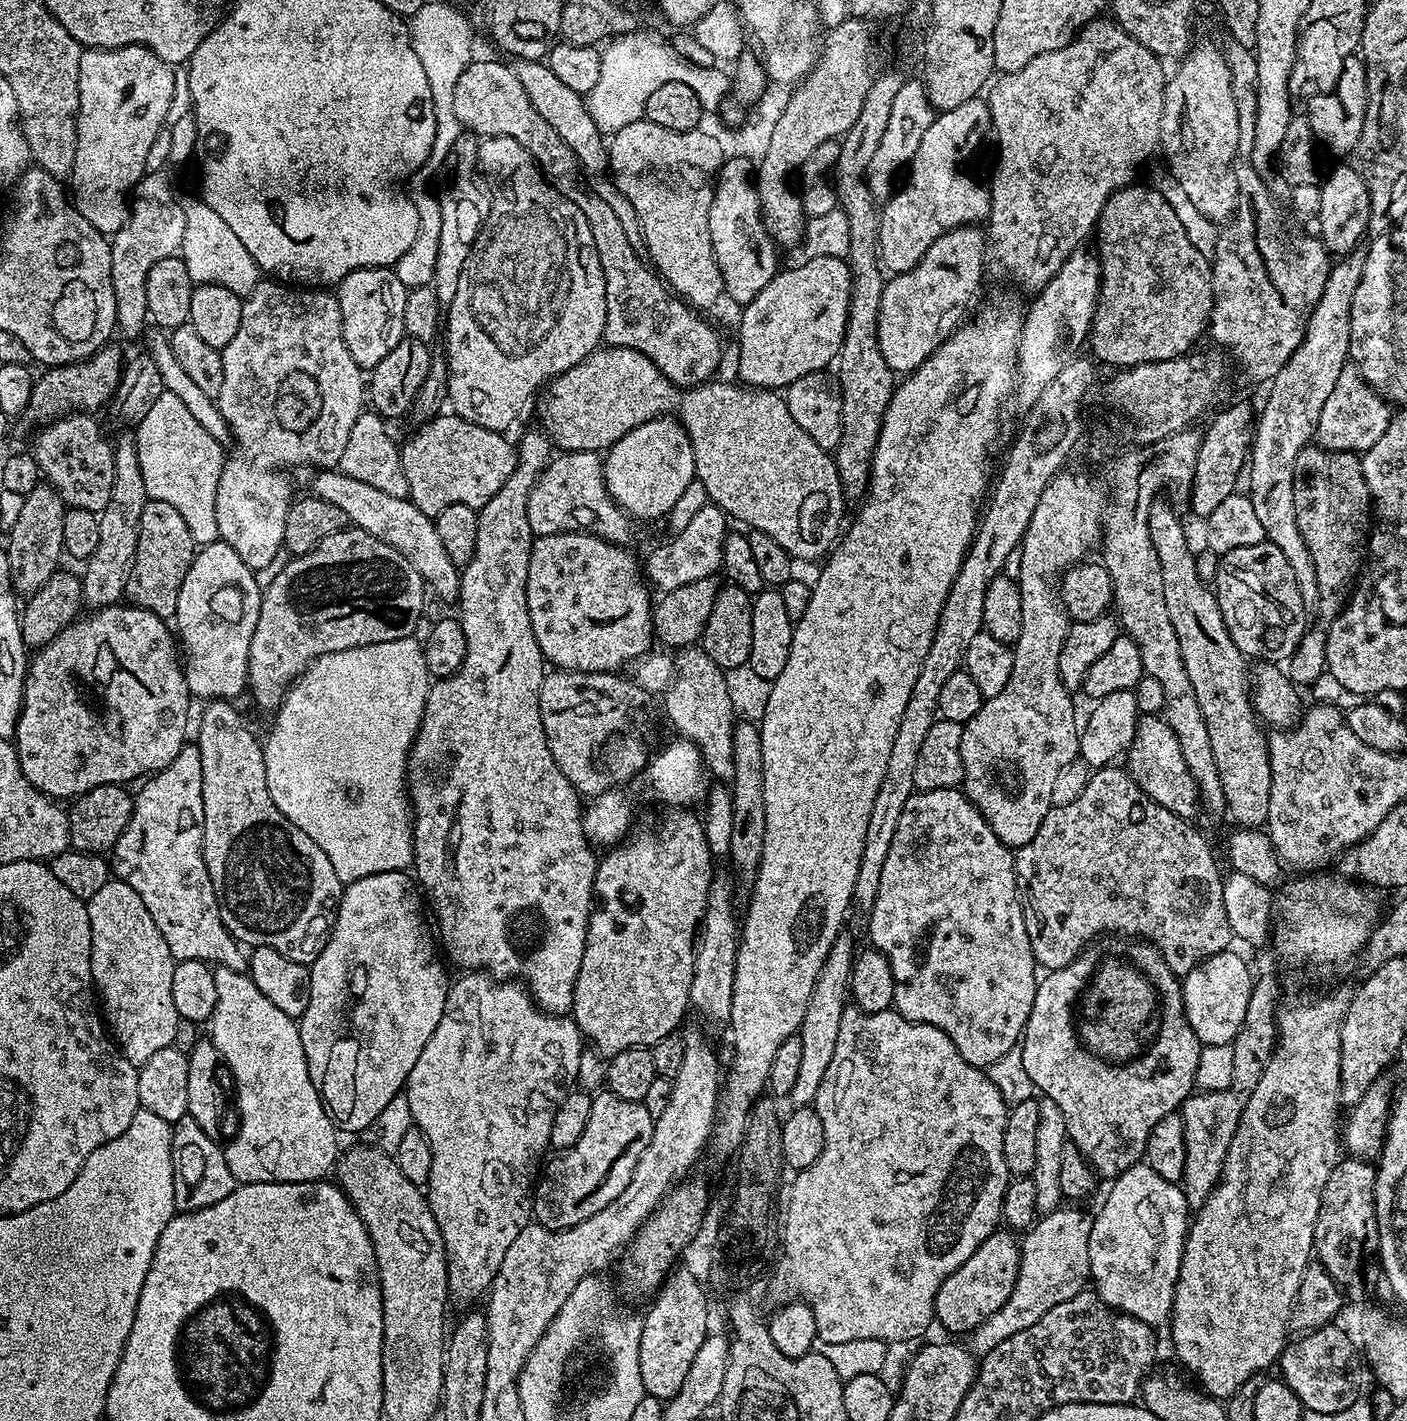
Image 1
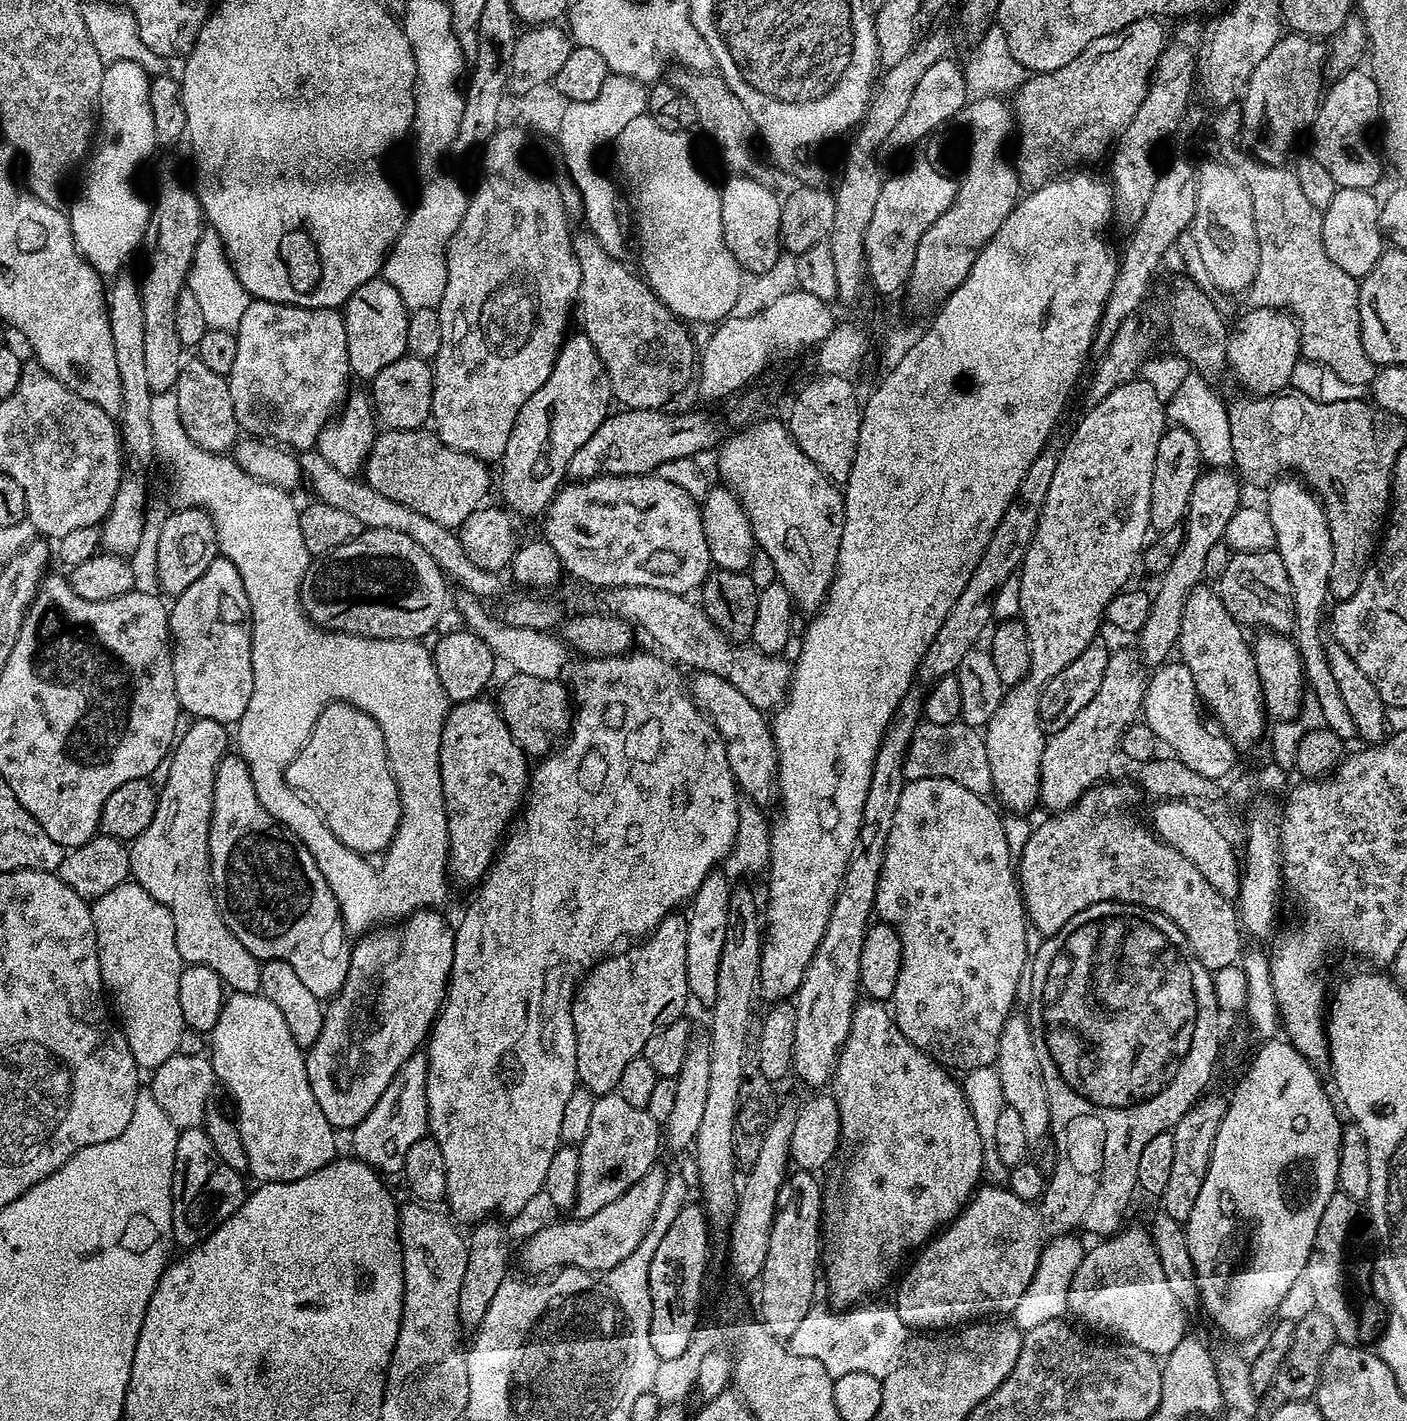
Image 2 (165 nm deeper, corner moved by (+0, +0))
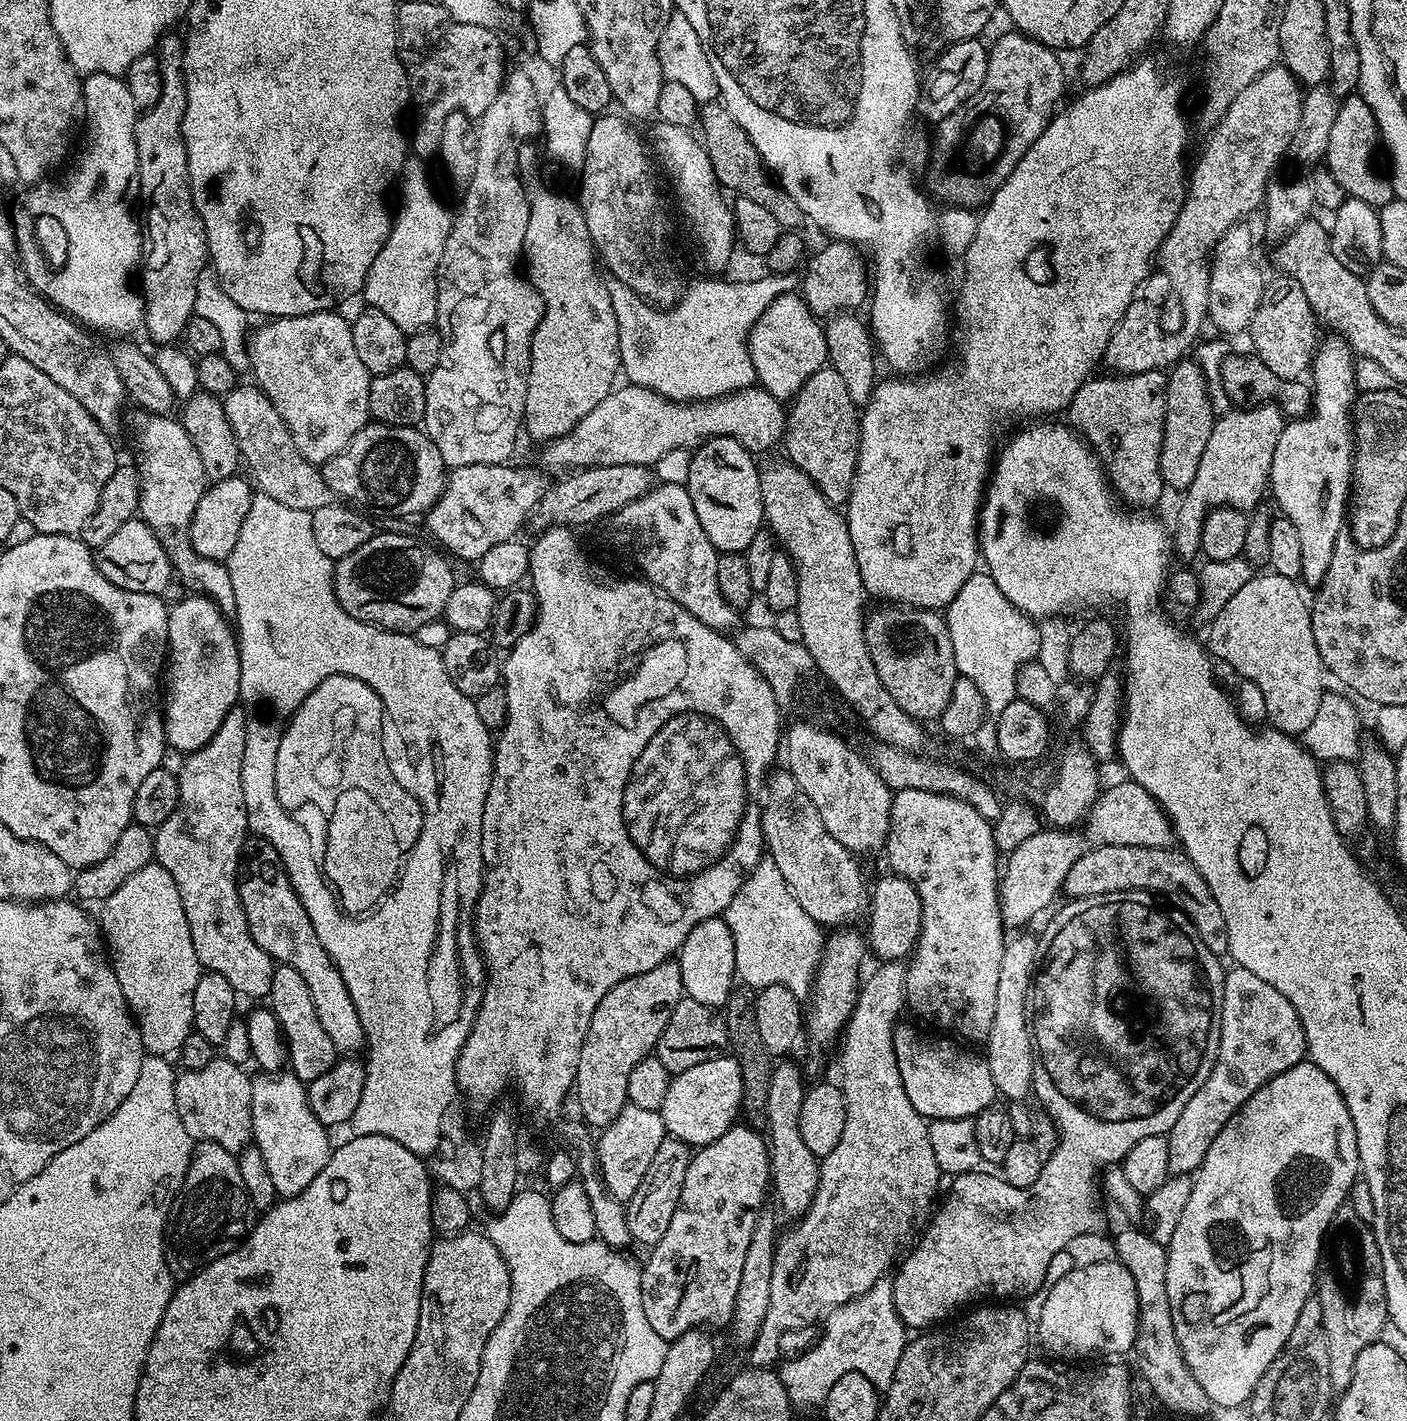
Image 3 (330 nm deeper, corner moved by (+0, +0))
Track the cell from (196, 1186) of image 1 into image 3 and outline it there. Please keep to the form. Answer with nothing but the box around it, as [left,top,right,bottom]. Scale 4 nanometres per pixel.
[166,1140,250,1278]

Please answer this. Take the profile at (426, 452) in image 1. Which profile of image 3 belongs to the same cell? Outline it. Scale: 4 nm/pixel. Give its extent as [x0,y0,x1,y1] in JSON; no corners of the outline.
[322,422,446,518]

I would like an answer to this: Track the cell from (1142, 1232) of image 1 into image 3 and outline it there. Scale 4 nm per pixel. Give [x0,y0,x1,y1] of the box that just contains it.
[1038,1258,1140,1357]

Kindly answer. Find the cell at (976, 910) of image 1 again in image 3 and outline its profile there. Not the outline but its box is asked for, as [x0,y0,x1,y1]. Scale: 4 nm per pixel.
[886,788,1006,1042]

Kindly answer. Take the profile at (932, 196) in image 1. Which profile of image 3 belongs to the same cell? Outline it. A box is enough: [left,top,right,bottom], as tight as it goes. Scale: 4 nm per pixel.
[802,240,870,318]

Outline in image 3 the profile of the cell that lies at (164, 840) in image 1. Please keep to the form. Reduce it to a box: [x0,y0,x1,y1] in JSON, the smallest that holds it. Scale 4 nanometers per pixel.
[155,707,274,997]

